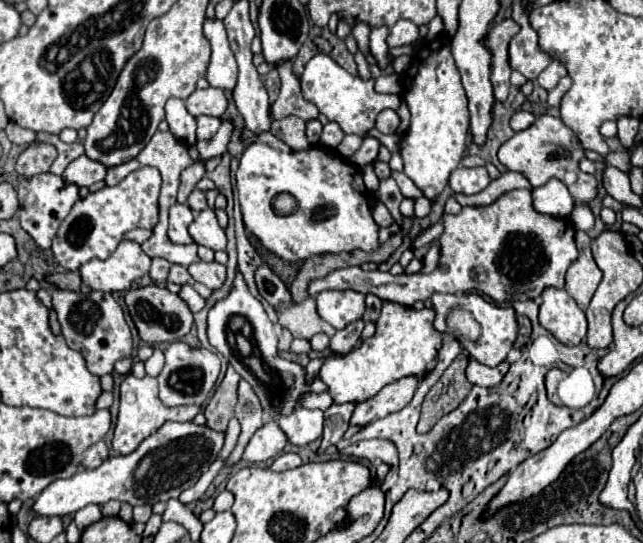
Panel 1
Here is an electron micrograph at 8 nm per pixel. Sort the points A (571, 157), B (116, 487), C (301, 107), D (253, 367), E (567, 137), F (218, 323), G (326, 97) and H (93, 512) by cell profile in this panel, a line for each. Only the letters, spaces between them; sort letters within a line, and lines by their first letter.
A E
B
C
D F
G
H

